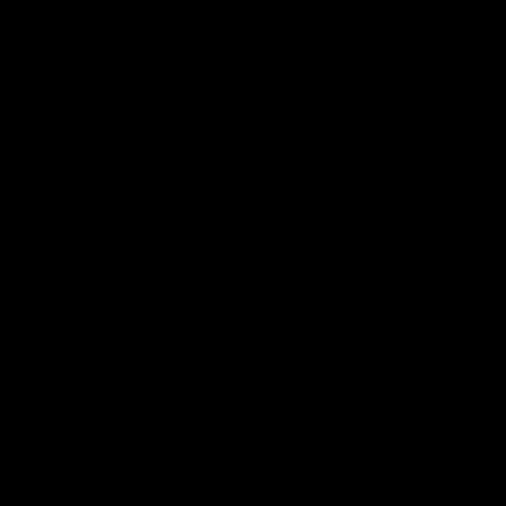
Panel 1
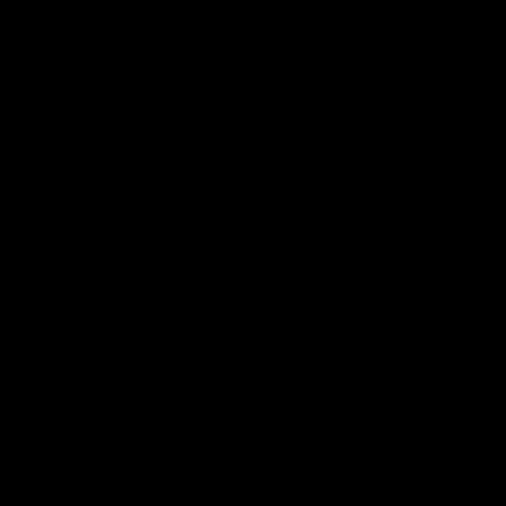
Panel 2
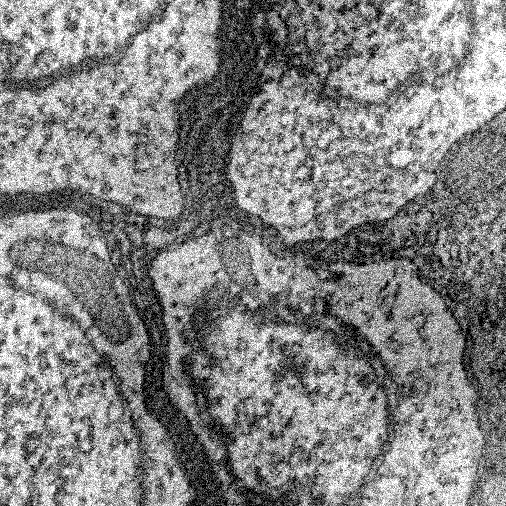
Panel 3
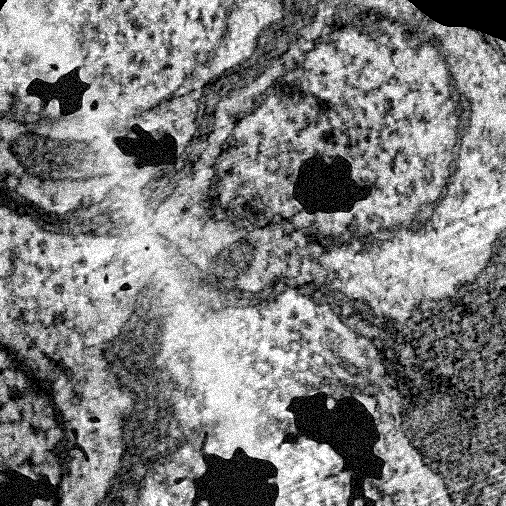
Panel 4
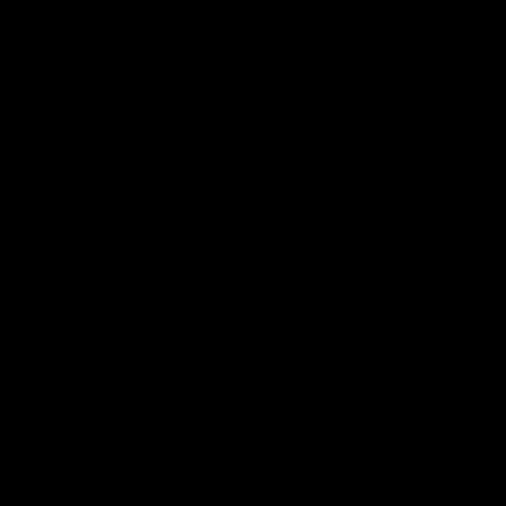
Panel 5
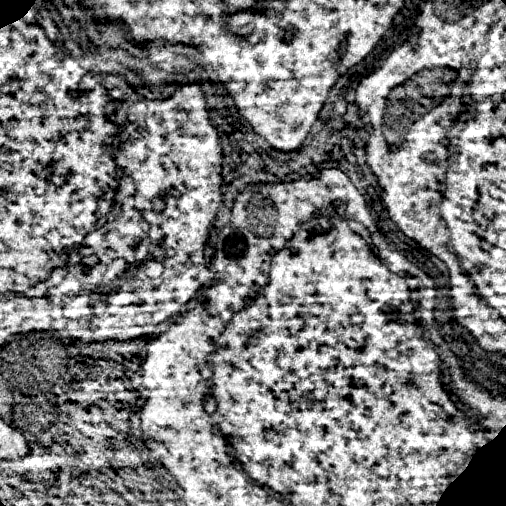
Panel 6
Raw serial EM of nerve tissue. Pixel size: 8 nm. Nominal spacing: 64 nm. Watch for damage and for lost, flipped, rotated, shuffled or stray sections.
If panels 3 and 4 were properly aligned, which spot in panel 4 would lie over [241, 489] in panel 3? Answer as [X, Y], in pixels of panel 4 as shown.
[332, 40]

